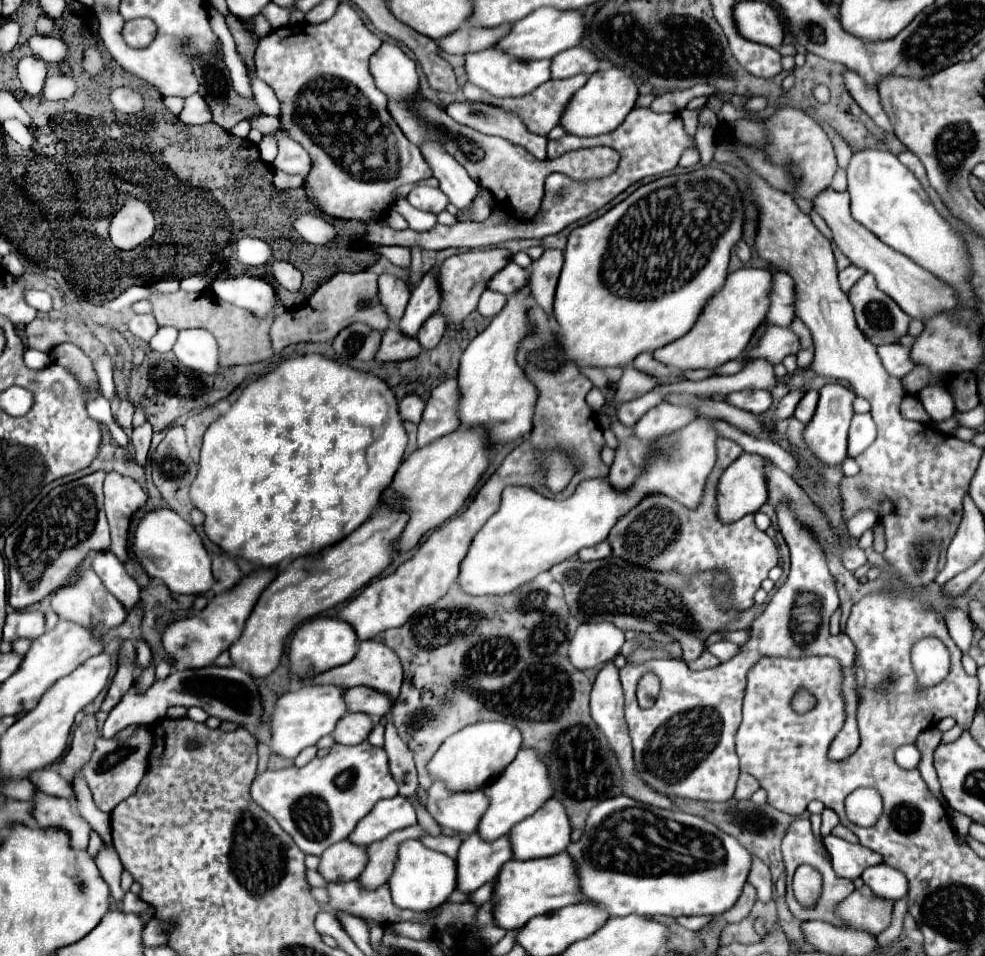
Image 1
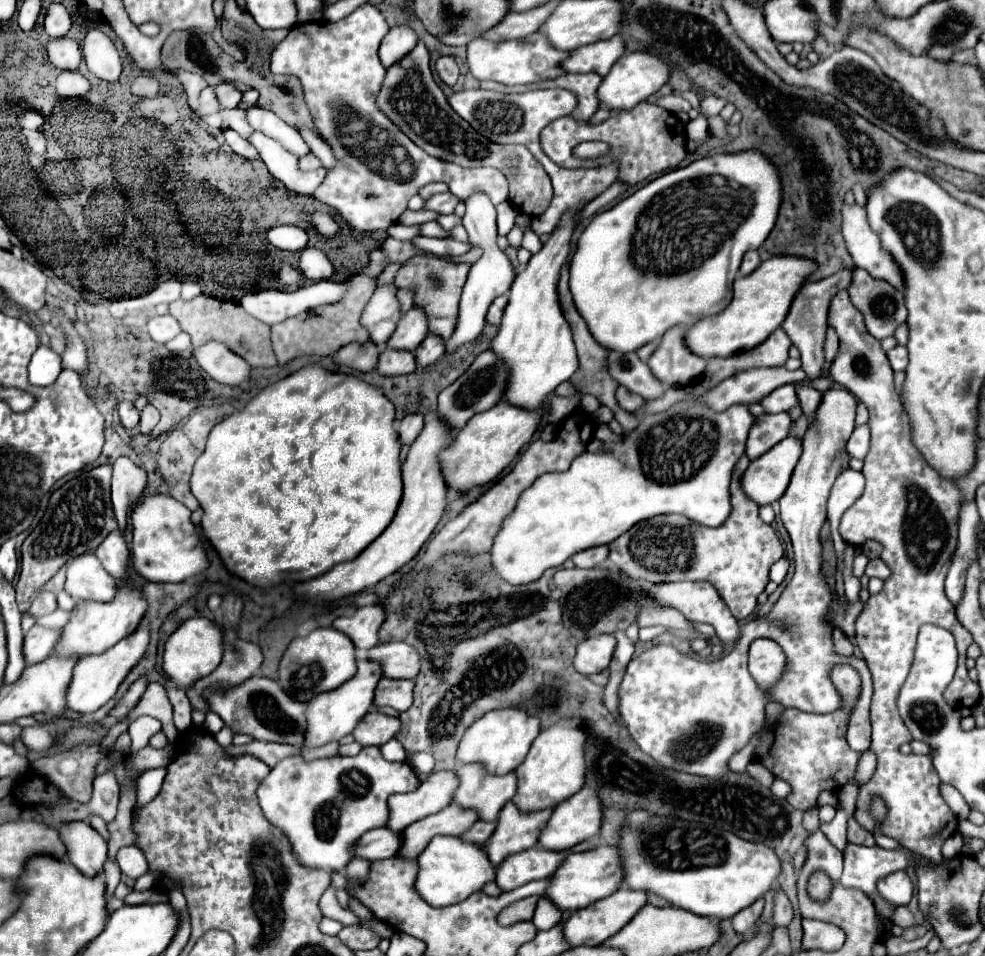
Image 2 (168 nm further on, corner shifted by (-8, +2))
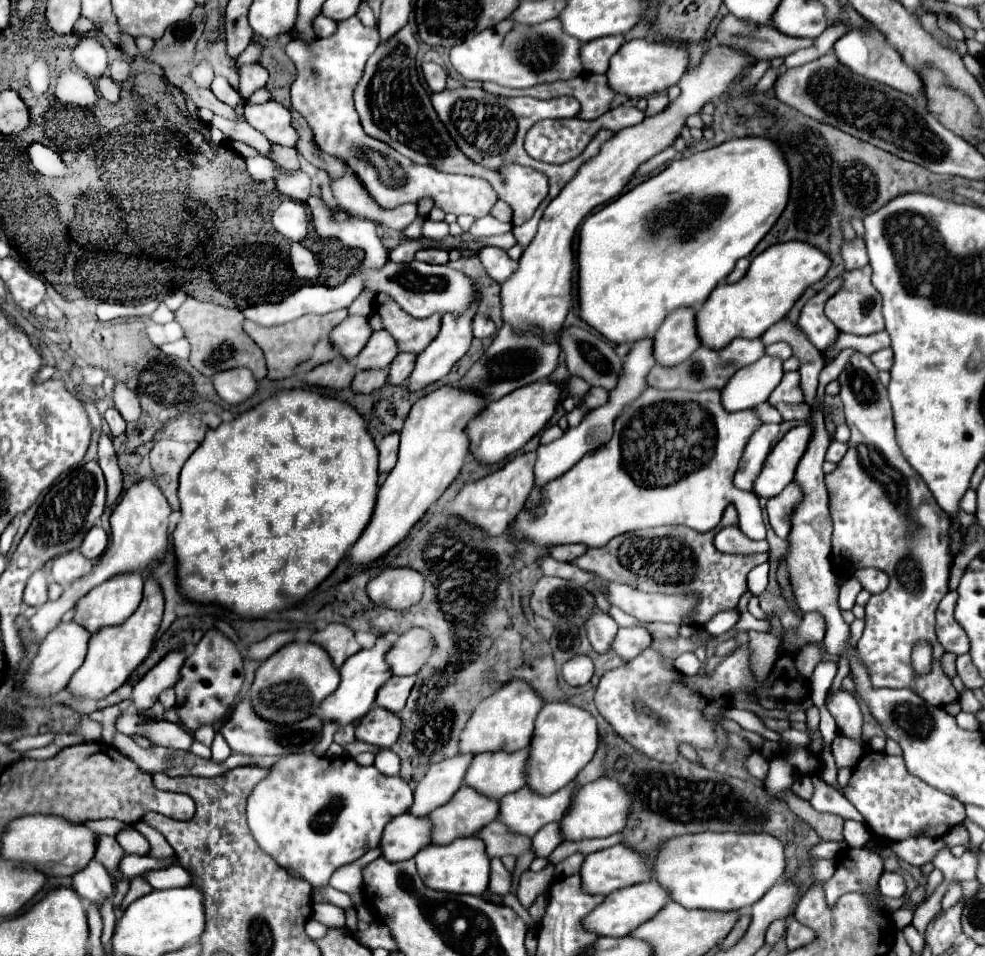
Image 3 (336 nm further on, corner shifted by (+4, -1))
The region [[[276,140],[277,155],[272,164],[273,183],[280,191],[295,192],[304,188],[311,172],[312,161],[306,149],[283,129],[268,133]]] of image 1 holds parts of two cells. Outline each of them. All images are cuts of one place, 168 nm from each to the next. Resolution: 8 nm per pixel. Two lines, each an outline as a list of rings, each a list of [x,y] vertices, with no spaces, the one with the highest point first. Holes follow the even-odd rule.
[[[278,128],[268,135],[272,136],[277,144],[277,155],[272,164],[274,170],[301,175],[307,180],[312,161],[306,149],[283,129]]]
[[[274,170],[273,183],[280,191],[295,192],[295,189],[304,188],[306,180],[301,175]]]

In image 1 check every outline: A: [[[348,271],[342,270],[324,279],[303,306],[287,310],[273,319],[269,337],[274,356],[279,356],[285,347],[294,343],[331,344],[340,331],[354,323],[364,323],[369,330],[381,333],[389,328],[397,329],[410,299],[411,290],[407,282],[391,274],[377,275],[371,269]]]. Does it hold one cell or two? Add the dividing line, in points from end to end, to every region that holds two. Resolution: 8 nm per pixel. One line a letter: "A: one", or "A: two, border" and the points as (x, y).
A: two, border (379, 275), (376, 281), (376, 297), (388, 317), (389, 327)

